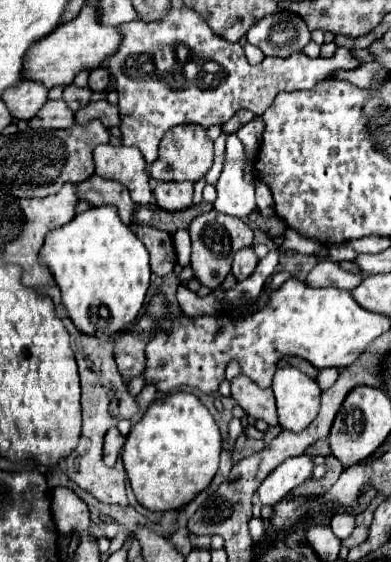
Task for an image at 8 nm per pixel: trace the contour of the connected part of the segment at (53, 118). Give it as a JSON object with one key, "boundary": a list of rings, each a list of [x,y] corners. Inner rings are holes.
{"boundary":[[[63,99],[47,101],[41,111],[29,121],[31,129],[67,129],[75,123],[75,113]]]}

